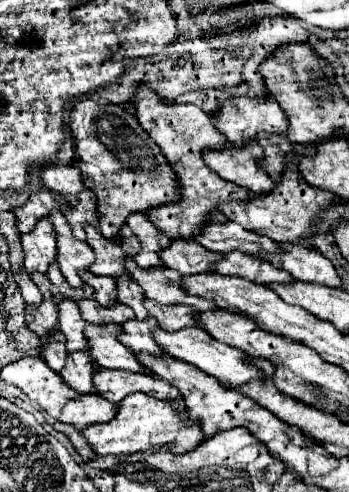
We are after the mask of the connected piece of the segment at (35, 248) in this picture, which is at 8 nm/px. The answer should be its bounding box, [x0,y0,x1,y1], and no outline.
[21,218,55,274]

